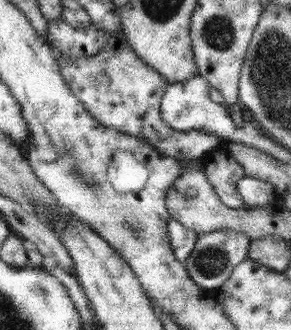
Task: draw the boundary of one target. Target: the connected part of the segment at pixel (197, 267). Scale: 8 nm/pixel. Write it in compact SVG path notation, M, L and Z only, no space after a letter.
M217 230L200 234L191 256L184 263L184 268L187 269L193 282L204 290L220 288L230 278L235 266L246 258L252 243L244 232L235 232L234 230Z

